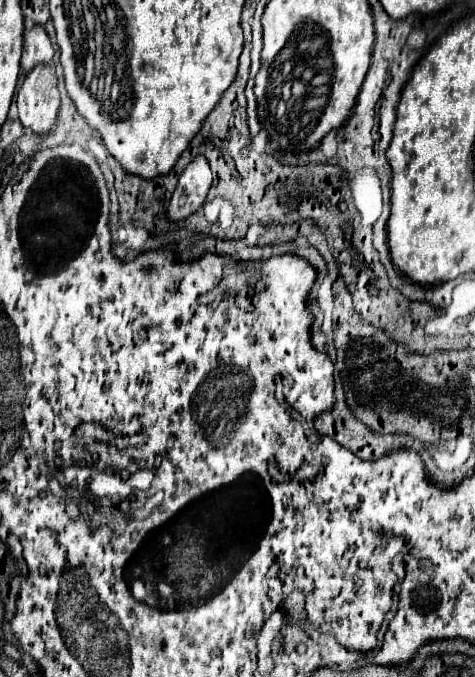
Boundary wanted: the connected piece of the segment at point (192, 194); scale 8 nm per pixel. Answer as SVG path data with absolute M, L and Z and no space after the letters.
M197 155L179 177L177 189L173 191L173 197L167 209L167 217L171 221L181 221L191 213L195 213L203 205L207 191L211 187L211 181L213 177L211 177L207 159L203 155Z

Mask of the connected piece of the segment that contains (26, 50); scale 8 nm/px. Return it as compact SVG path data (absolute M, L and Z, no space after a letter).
M33 25L33 29L25 33L21 67L23 67L25 71L31 71L37 63L49 63L51 59L53 59L51 39L47 37L47 33L45 33L43 27Z

